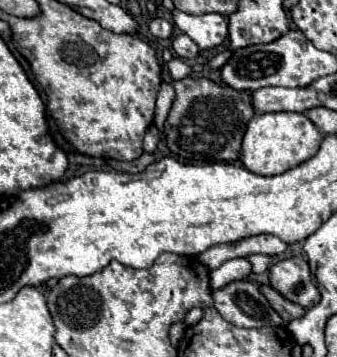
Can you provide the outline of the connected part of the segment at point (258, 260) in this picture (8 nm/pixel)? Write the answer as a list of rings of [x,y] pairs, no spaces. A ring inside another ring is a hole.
[[[251,255],[247,259],[253,263],[253,273],[263,273],[271,265],[271,255]]]

